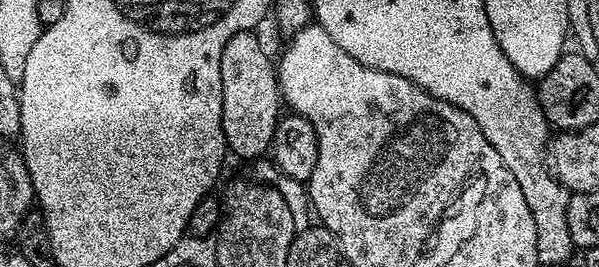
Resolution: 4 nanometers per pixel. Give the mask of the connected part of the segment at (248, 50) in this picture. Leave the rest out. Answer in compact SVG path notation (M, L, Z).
M254 30L239 31L223 47L221 53L221 101L223 102L223 136L227 138L230 154L240 155L243 159L258 160L268 154L271 138L275 136L275 127L281 118L281 92L279 76L273 59L263 52Z

